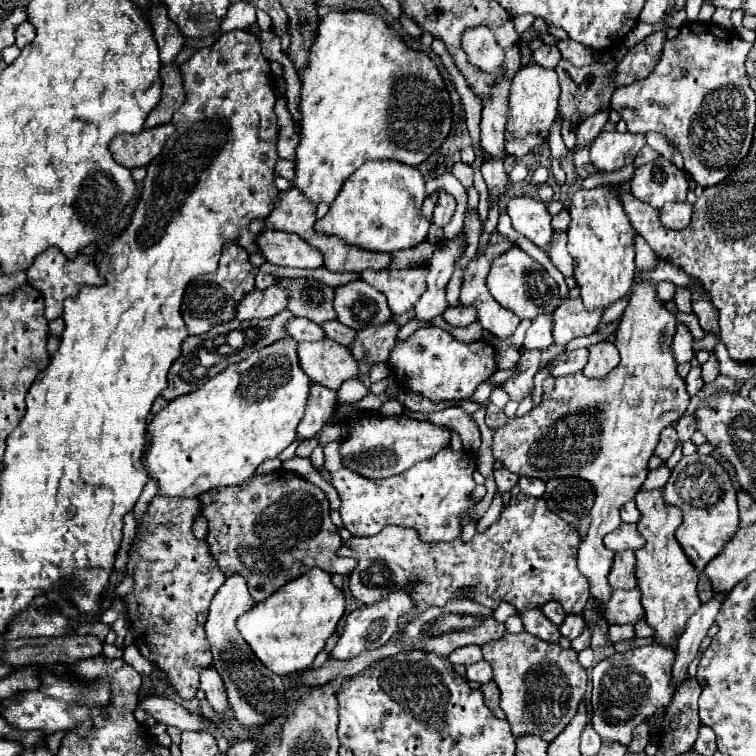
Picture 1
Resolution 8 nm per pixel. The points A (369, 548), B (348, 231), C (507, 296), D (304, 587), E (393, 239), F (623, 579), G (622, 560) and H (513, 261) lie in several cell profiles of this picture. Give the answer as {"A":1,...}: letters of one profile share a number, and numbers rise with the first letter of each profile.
{"A":1,"B":2,"C":3,"D":4,"E":2,"F":5,"G":5,"H":3}

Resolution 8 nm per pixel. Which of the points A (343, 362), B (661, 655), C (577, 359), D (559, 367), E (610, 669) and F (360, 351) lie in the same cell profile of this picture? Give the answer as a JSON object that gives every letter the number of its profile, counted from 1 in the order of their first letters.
{"A":1,"B":2,"C":3,"D":3,"E":2,"F":4}

